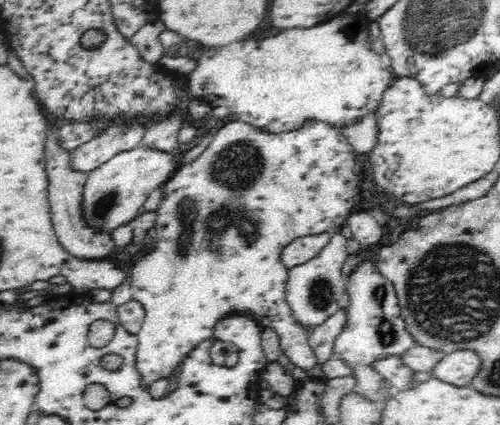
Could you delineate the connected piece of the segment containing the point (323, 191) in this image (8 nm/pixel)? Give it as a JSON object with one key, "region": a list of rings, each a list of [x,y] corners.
{"region":[[[307,119],[305,124],[301,126],[301,128],[297,128],[297,130],[291,130],[291,132],[283,132],[283,134],[265,134],[265,132],[261,132],[261,130],[257,130],[257,128],[253,128],[253,126],[249,126],[249,124],[245,124],[245,122],[231,122],[231,124],[226,124],[221,128],[221,130],[217,130],[214,136],[212,136],[212,140],[209,143],[209,146],[201,153],[197,158],[193,158],[192,161],[183,164],[179,169],[174,171],[172,177],[162,186],[164,190],[164,197],[161,199],[159,208],[156,210],[156,224],[154,226],[155,235],[157,235],[157,239],[155,240],[155,247],[151,252],[145,254],[140,260],[135,262],[134,266],[130,270],[130,275],[128,276],[129,285],[131,285],[131,293],[132,299],[137,300],[144,308],[146,312],[146,316],[144,322],[142,323],[139,332],[137,333],[137,339],[139,339],[139,348],[138,350],[138,361],[137,361],[137,369],[141,371],[141,375],[143,375],[143,385],[150,386],[155,382],[155,380],[159,380],[159,378],[168,377],[173,374],[175,368],[181,364],[187,358],[187,354],[193,350],[196,345],[198,345],[201,340],[209,340],[209,338],[213,340],[217,340],[214,338],[214,327],[221,318],[225,318],[229,313],[233,311],[239,311],[239,313],[249,313],[252,318],[255,318],[260,324],[261,327],[269,327],[275,330],[279,335],[279,346],[283,353],[283,359],[290,365],[297,365],[304,369],[315,368],[317,364],[319,364],[319,358],[316,356],[316,353],[311,349],[311,345],[309,344],[308,338],[309,335],[302,328],[301,324],[297,323],[294,320],[294,313],[290,308],[290,303],[286,298],[286,286],[287,280],[289,279],[289,270],[290,268],[283,263],[283,259],[281,258],[281,254],[283,250],[285,250],[285,246],[287,244],[291,244],[295,240],[295,238],[301,238],[303,236],[311,236],[315,234],[321,234],[322,232],[332,233],[338,231],[343,225],[347,223],[348,217],[353,212],[353,208],[357,208],[355,206],[355,198],[357,198],[357,186],[359,186],[359,176],[355,174],[355,149],[353,149],[353,145],[351,142],[347,140],[347,137],[342,133],[342,129],[338,129],[333,125],[329,126],[328,122],[319,119]]]}

